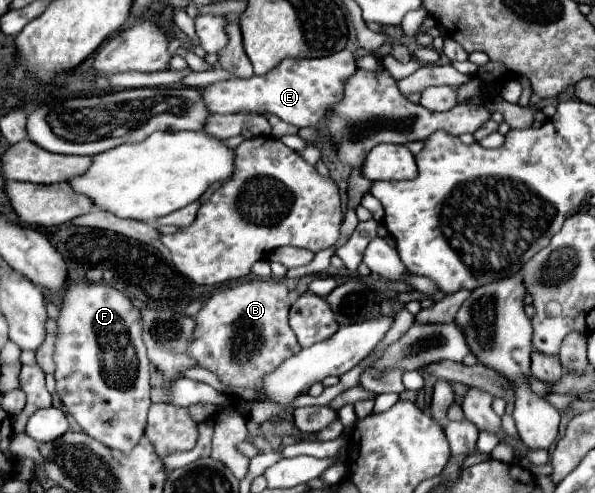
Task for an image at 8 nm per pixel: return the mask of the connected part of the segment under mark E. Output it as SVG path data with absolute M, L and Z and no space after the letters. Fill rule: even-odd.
M343 49L335 55L315 57L315 59L283 59L275 69L265 75L253 75L251 79L229 79L201 87L203 99L211 113L257 113L257 115L277 115L285 123L295 127L319 125L331 105L343 99L343 85L357 71L355 57Z

